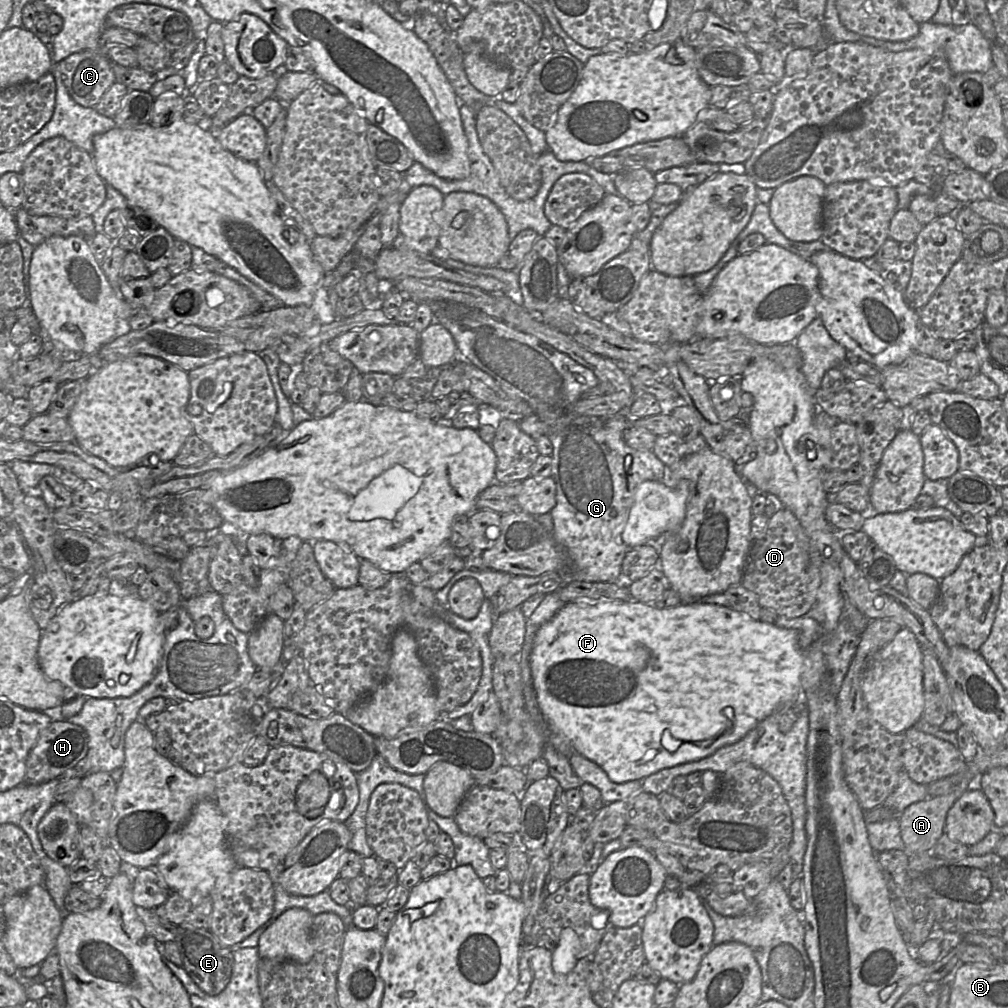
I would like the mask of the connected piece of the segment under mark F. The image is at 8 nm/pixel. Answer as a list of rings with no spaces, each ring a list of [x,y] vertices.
[[[574,601],[566,603],[550,621],[538,629],[529,662],[537,703],[548,726],[568,738],[578,754],[599,765],[612,782],[621,784],[642,781],[662,769],[705,758],[719,748],[741,740],[771,714],[794,709],[797,697],[802,692],[801,674],[805,654],[815,642],[812,640],[807,646],[801,646],[800,634],[799,630],[754,620],[743,612],[716,604],[680,603],[676,607],[659,609],[639,601]]]

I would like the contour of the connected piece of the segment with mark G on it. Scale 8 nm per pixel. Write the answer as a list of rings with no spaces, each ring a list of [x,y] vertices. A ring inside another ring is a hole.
[[[438,309],[436,310],[436,321],[444,326],[453,336],[457,346],[458,355],[461,359],[467,360],[492,376],[501,388],[511,397],[524,400],[532,408],[533,414],[540,420],[545,422],[549,426],[549,439],[553,445],[552,452],[552,478],[556,483],[556,506],[551,510],[551,515],[554,523],[554,537],[557,542],[563,547],[570,562],[570,575],[566,577],[565,583],[572,581],[586,581],[586,582],[607,582],[607,583],[619,583],[619,577],[622,574],[622,562],[626,553],[631,550],[622,540],[622,532],[625,528],[627,520],[629,518],[630,510],[634,504],[634,494],[636,488],[645,481],[659,481],[664,482],[668,486],[676,486],[676,484],[669,480],[668,472],[666,475],[667,467],[664,463],[653,453],[652,450],[636,450],[629,447],[623,438],[624,431],[626,430],[626,421],[635,418],[629,417],[629,409],[619,411],[616,416],[609,419],[597,419],[588,416],[581,416],[575,413],[574,405],[581,398],[581,395],[597,386],[600,383],[598,377],[594,372],[583,365],[579,364],[567,354],[562,353],[545,343],[534,335],[520,332],[516,329],[509,327],[504,322],[501,322],[491,316],[484,313],[474,311],[464,317],[454,319],[445,316]]]

